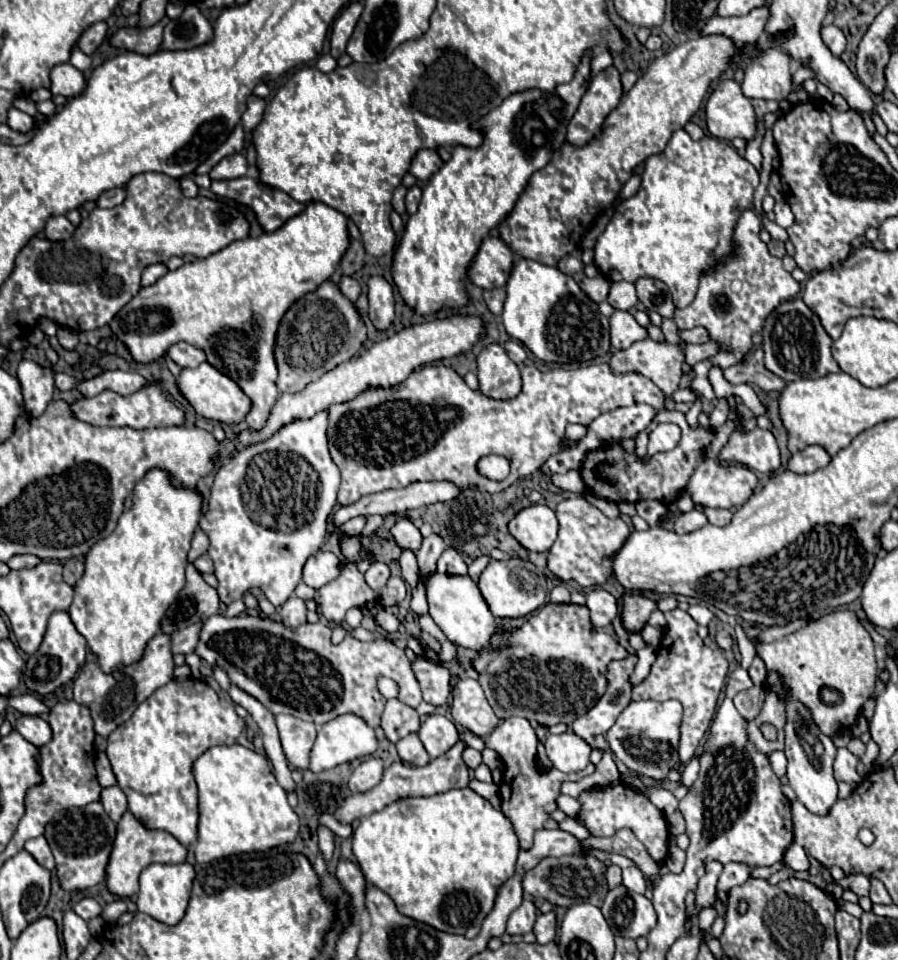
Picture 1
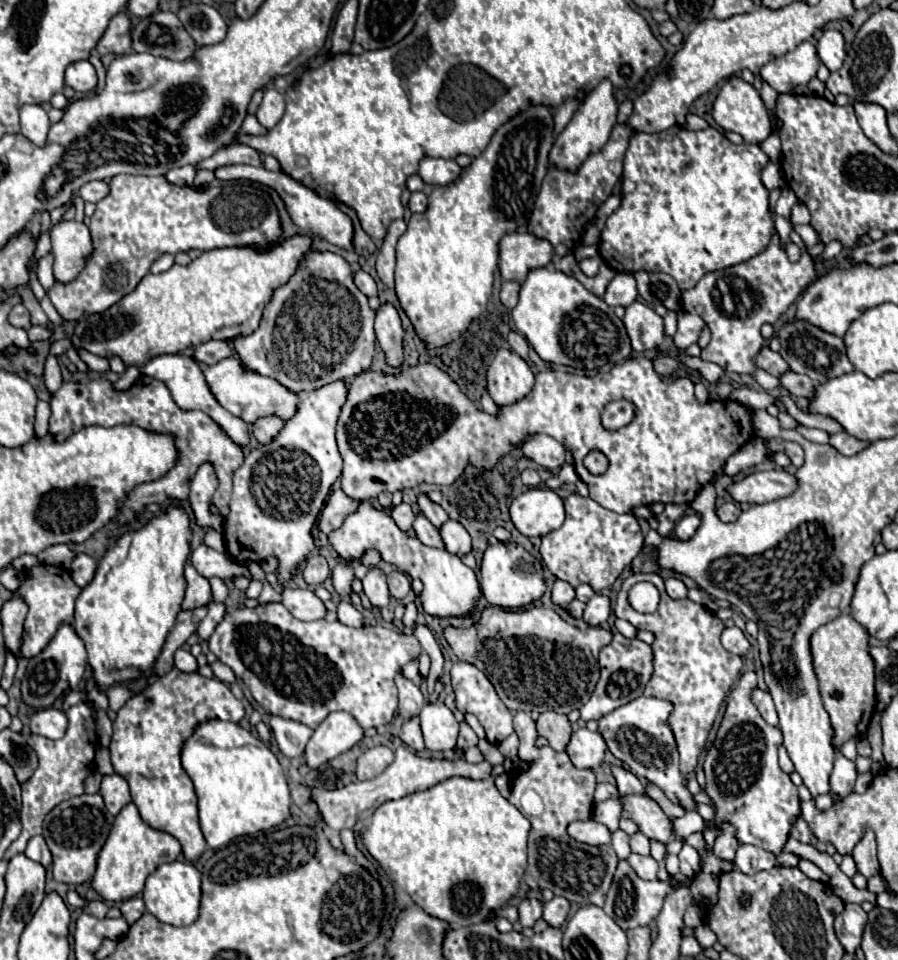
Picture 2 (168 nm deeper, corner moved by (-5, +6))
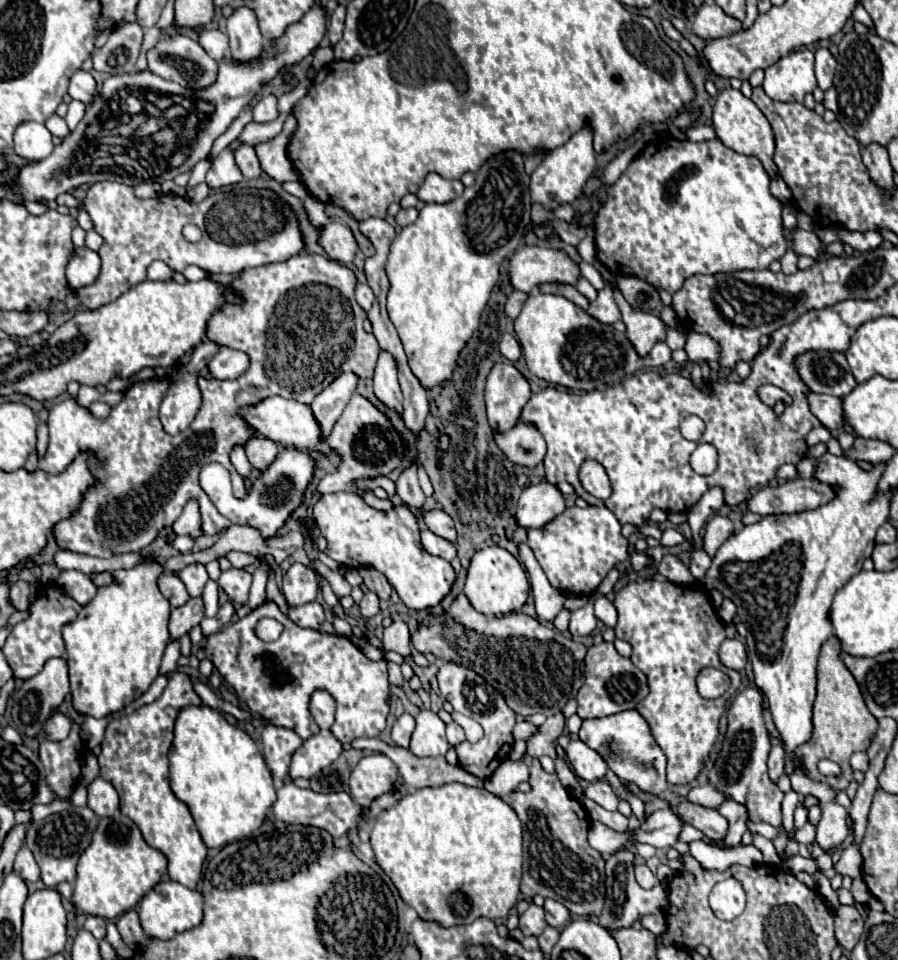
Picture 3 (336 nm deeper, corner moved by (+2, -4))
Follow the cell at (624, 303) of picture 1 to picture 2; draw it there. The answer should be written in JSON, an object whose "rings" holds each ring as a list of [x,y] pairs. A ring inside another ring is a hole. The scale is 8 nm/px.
{"rings":[[[616,274],[612,278],[612,282],[608,284],[603,299],[606,300],[608,306],[628,307],[638,298],[638,290],[636,280],[632,274]]]}

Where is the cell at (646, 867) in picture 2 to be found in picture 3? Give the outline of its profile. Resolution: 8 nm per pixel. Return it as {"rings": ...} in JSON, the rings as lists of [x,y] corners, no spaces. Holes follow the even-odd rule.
{"rings":[[[641,864],[641,866],[635,866],[635,878],[637,878],[637,882],[639,882],[639,886],[641,888],[645,888],[645,890],[649,890],[649,888],[653,888],[655,884],[657,884],[657,878],[655,878],[655,874],[645,866],[645,864]]]}

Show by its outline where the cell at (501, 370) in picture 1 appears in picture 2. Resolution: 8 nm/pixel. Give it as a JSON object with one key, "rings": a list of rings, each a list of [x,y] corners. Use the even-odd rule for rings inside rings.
{"rings":[[[500,348],[486,374],[488,392],[498,406],[512,404],[524,398],[534,386],[530,366],[508,348]]]}

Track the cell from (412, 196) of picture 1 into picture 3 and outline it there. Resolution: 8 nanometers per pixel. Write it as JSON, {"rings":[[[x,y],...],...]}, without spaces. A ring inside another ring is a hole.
{"rings":[[[401,208],[399,212],[397,212],[397,216],[395,216],[395,222],[399,224],[399,226],[409,226],[409,224],[413,224],[417,220],[417,208]]]}

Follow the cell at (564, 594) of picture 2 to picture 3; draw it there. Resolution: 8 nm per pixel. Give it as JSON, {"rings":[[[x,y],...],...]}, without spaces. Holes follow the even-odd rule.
{"rings":[[[519,542],[517,548],[519,548],[519,558],[521,558],[523,566],[529,572],[531,594],[533,594],[533,600],[535,600],[537,618],[541,622],[553,622],[553,618],[559,614],[559,610],[563,610],[565,596],[557,588],[553,588],[549,584],[549,580],[545,578],[543,570],[539,568],[539,564],[537,564],[531,548],[525,542]]]}

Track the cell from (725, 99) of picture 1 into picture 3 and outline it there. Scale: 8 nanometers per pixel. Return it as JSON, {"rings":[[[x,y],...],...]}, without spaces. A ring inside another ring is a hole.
{"rings":[[[725,88],[723,92],[719,92],[715,108],[713,108],[713,126],[717,136],[723,140],[725,146],[733,148],[739,154],[751,154],[757,156],[763,164],[763,168],[767,170],[767,174],[771,178],[777,176],[777,166],[773,162],[773,152],[775,152],[775,136],[771,130],[771,124],[767,122],[767,118],[763,116],[763,112],[741,94],[741,90],[733,90],[733,88]]]}

